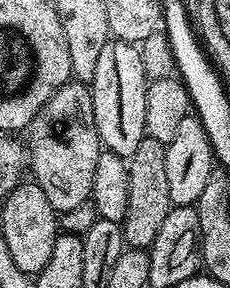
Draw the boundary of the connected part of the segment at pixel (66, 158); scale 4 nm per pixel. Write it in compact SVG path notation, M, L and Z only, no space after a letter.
M71 80L61 86L30 121L24 142L28 147L28 170L34 173L32 181L44 188L48 204L59 215L91 201L92 176L104 147L94 119L94 96L87 83Z

